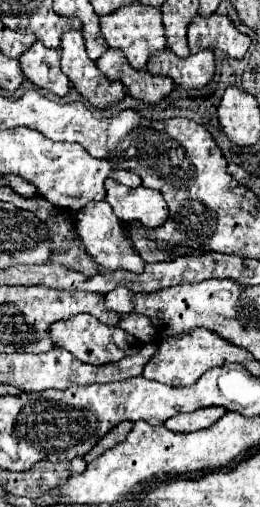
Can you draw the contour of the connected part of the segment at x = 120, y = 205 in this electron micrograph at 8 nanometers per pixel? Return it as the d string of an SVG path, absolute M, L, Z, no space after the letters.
M108 178L106 182L106 200L114 208L120 220L138 220L146 228L158 228L166 222L168 210L166 200L158 190L150 188L128 188Z

